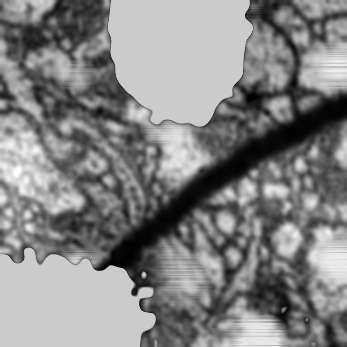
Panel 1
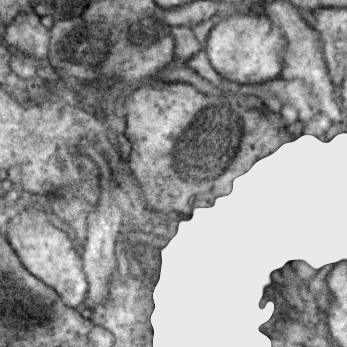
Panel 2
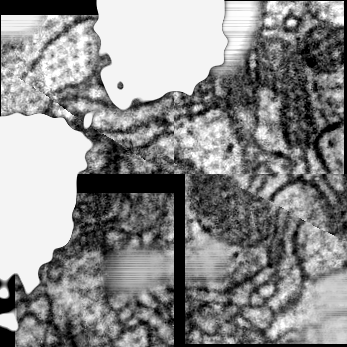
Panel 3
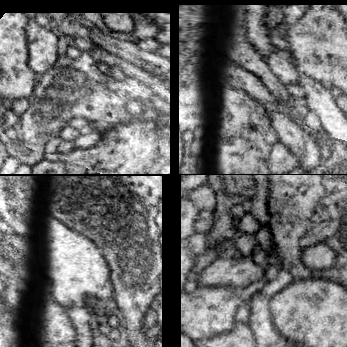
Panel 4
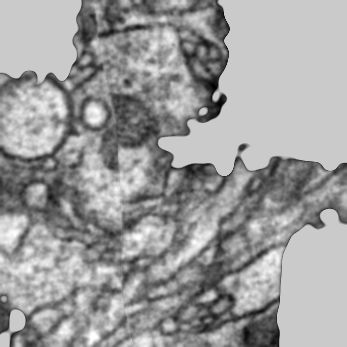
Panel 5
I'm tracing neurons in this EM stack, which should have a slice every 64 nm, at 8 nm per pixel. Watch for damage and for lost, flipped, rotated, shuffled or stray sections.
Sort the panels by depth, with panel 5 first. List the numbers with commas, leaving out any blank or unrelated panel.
5, 4, 1, 2, 3

